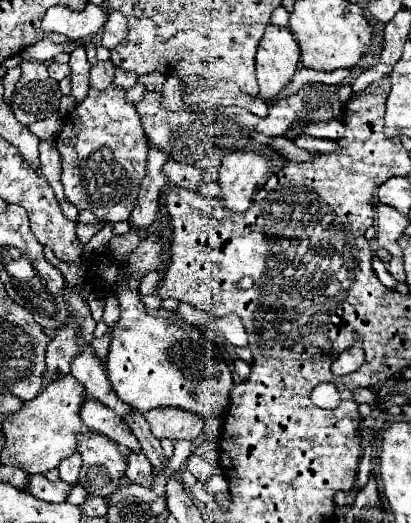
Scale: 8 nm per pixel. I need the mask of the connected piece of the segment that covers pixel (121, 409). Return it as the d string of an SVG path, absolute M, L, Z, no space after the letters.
M91 347L83 349L83 351L73 359L73 363L71 363L71 373L73 373L73 377L77 377L77 379L85 385L87 393L89 393L93 399L97 399L97 401L101 401L103 405L107 405L109 409L113 409L119 417L125 417L125 415L131 411L129 405L125 405L125 403L113 393L111 383L109 383L107 373L105 373L105 367L103 367L103 363L95 357L95 353L93 353Z

